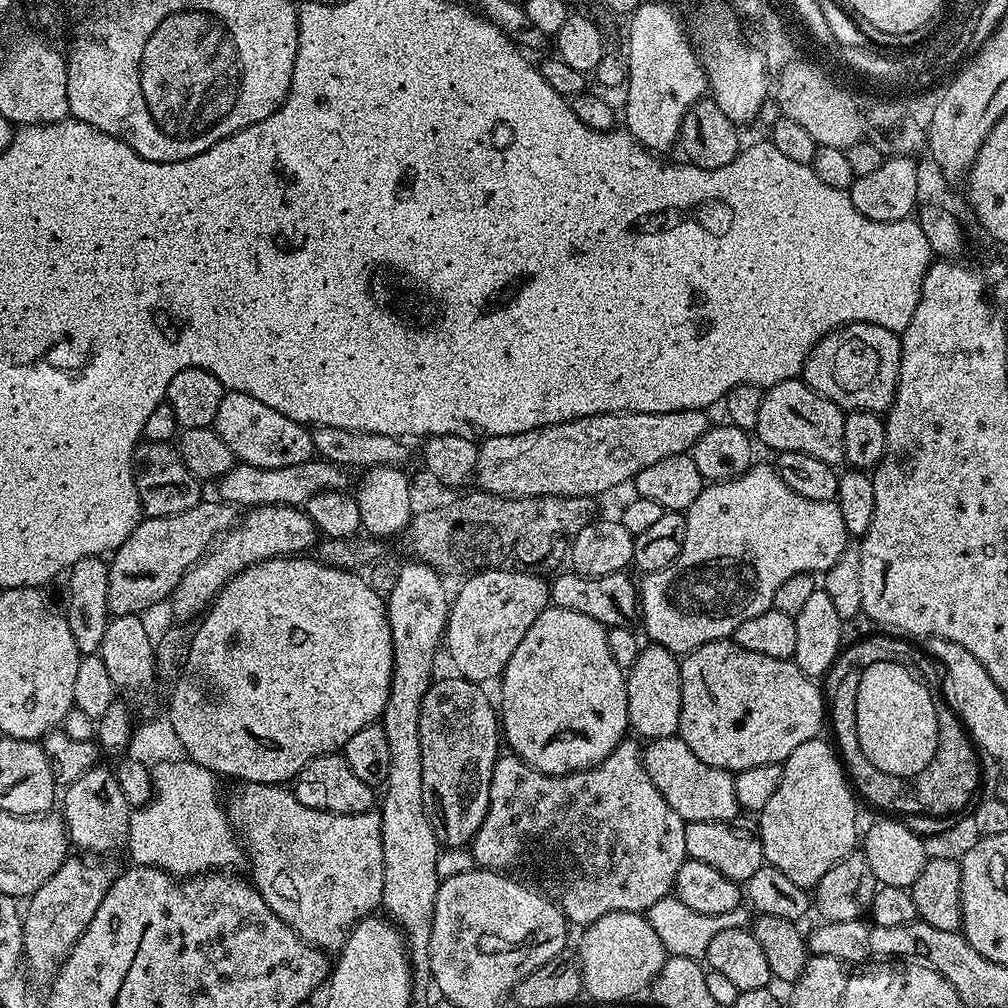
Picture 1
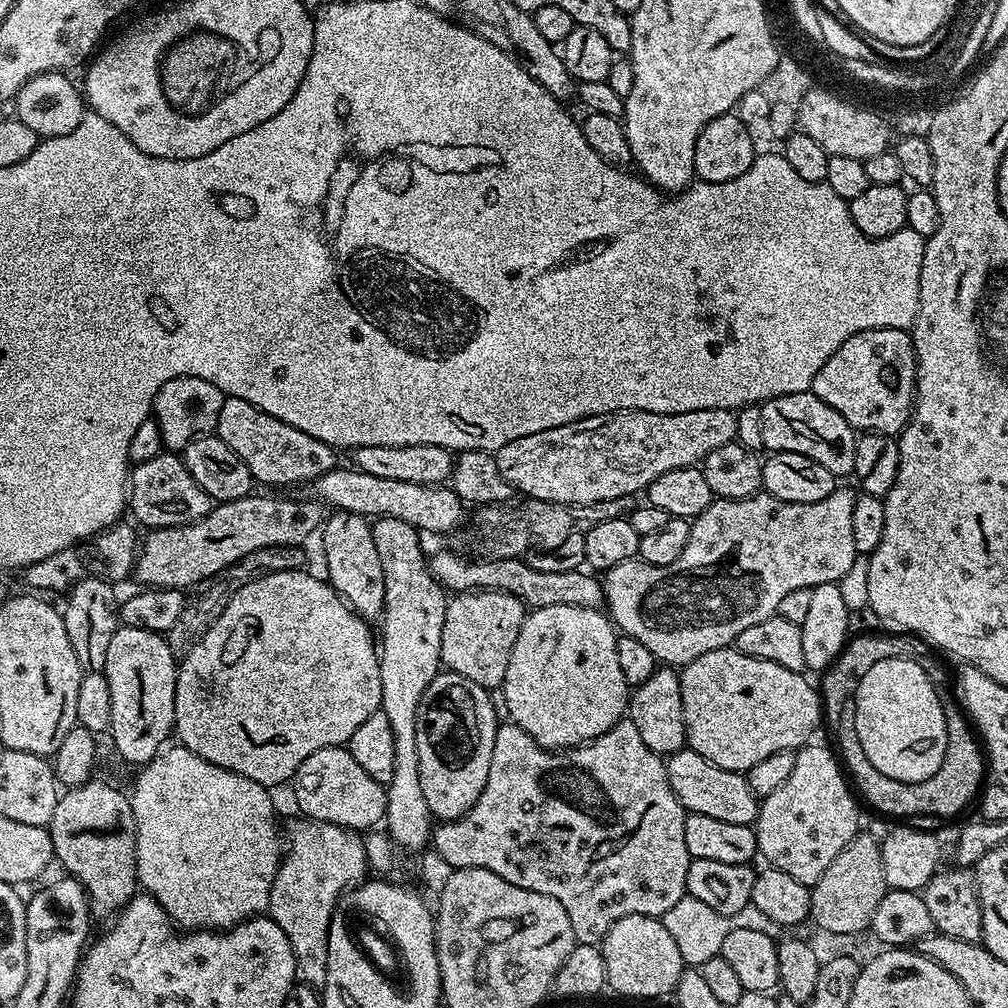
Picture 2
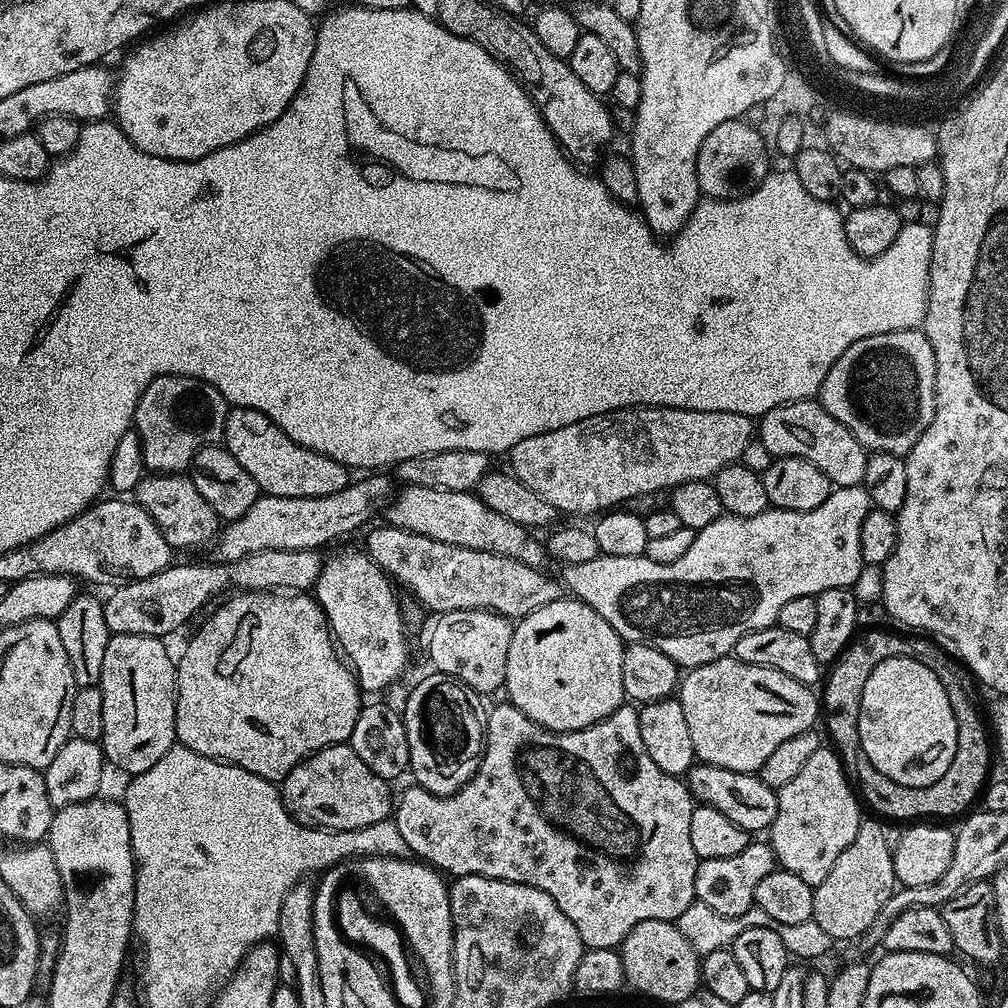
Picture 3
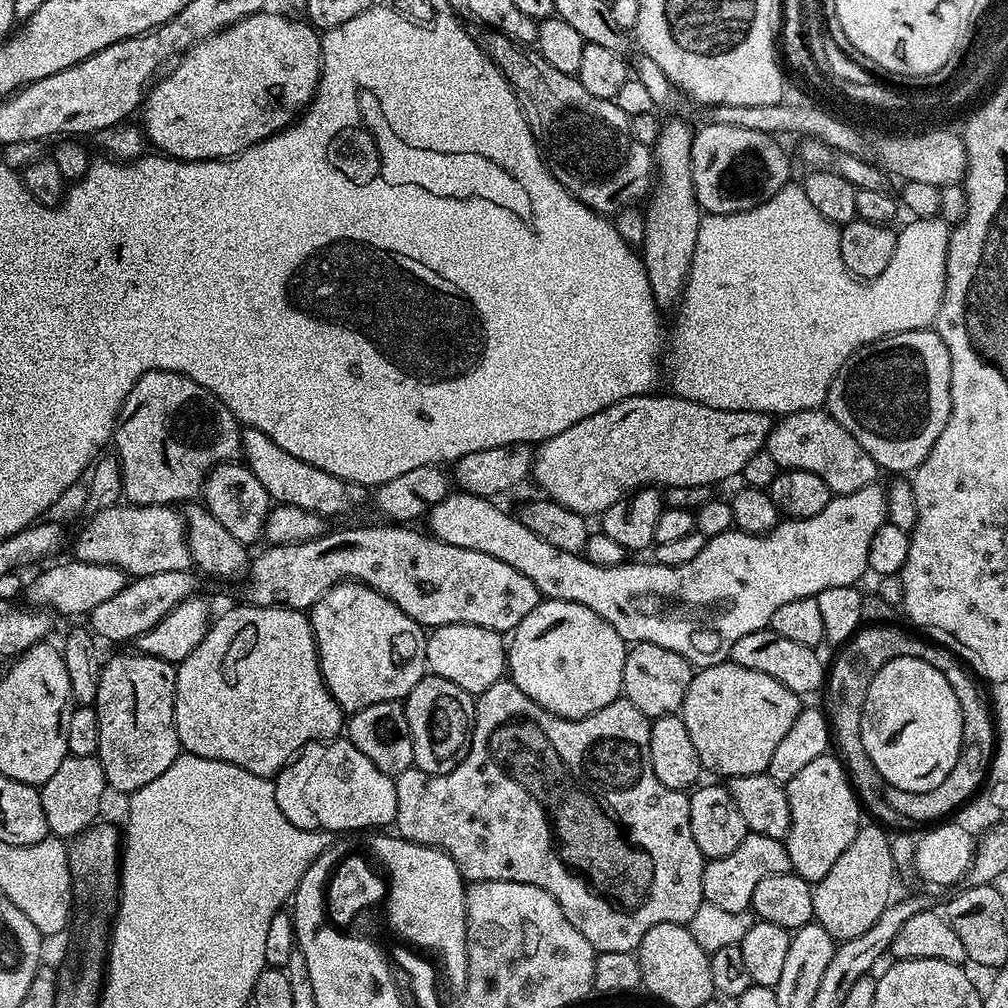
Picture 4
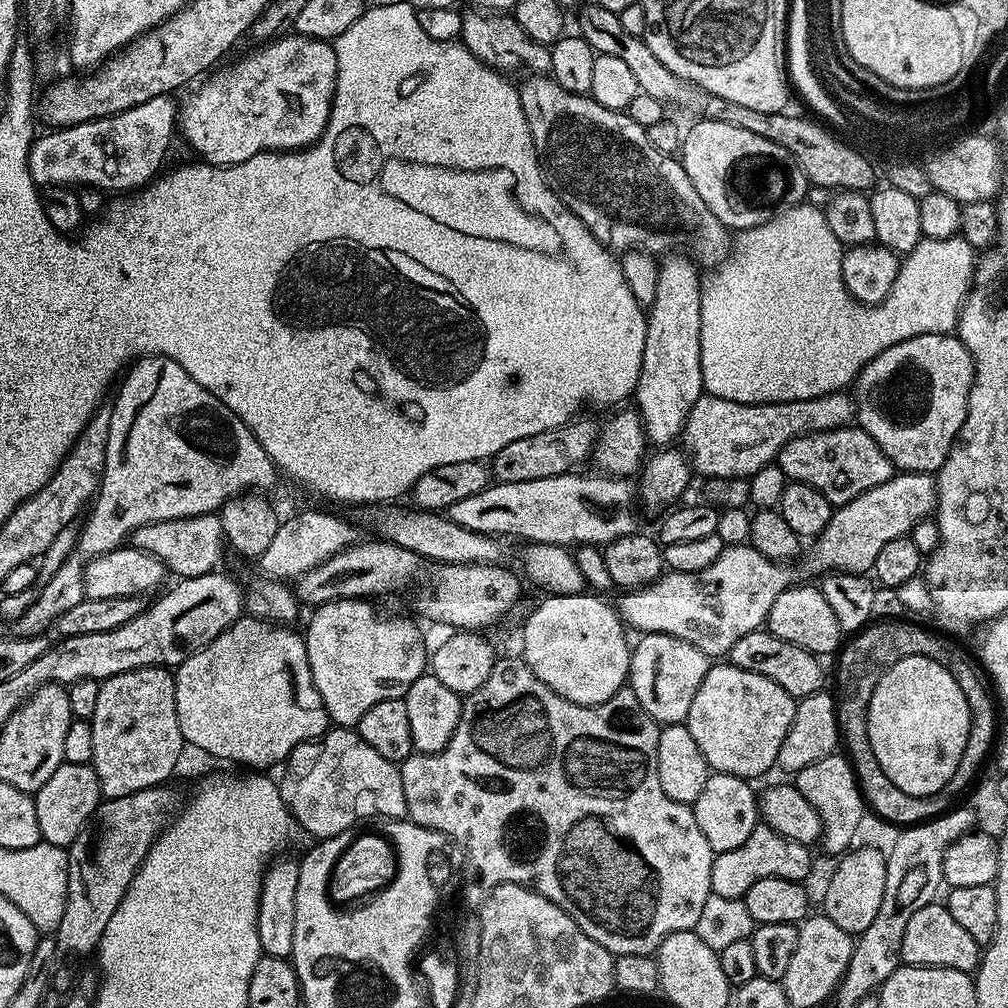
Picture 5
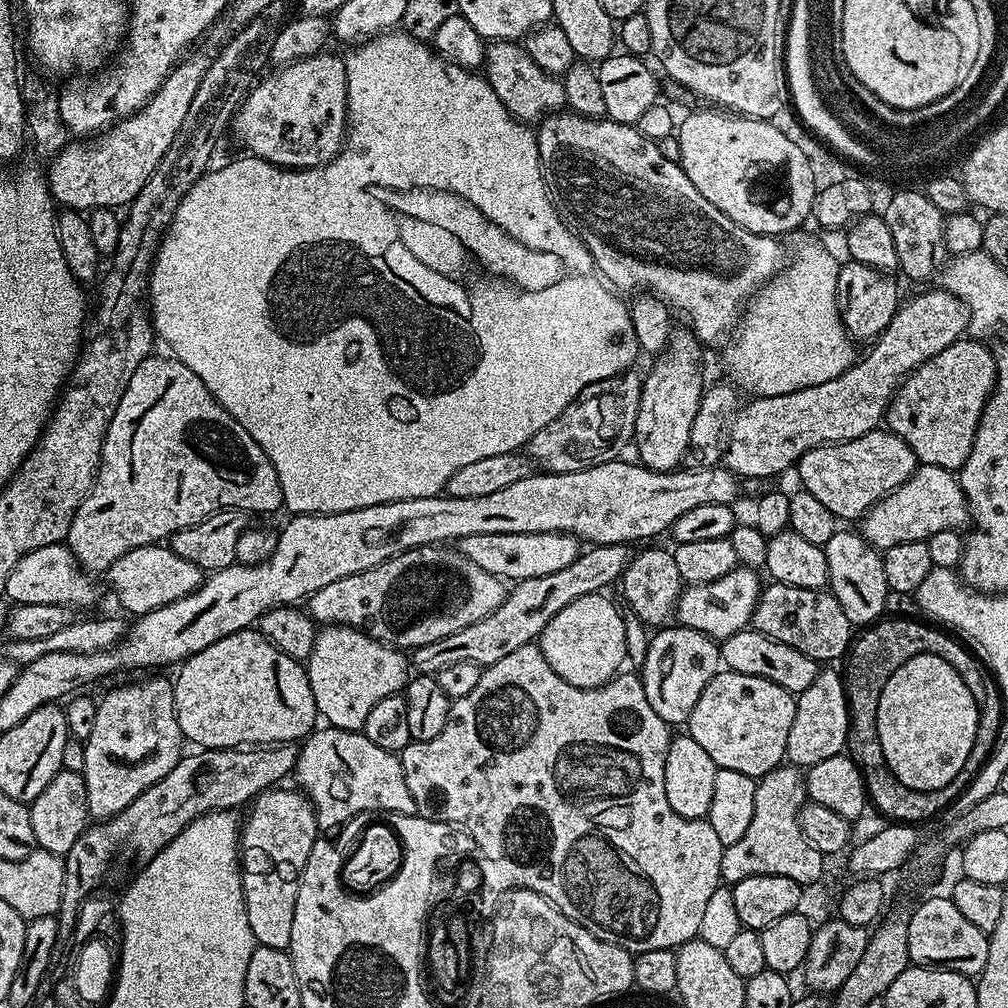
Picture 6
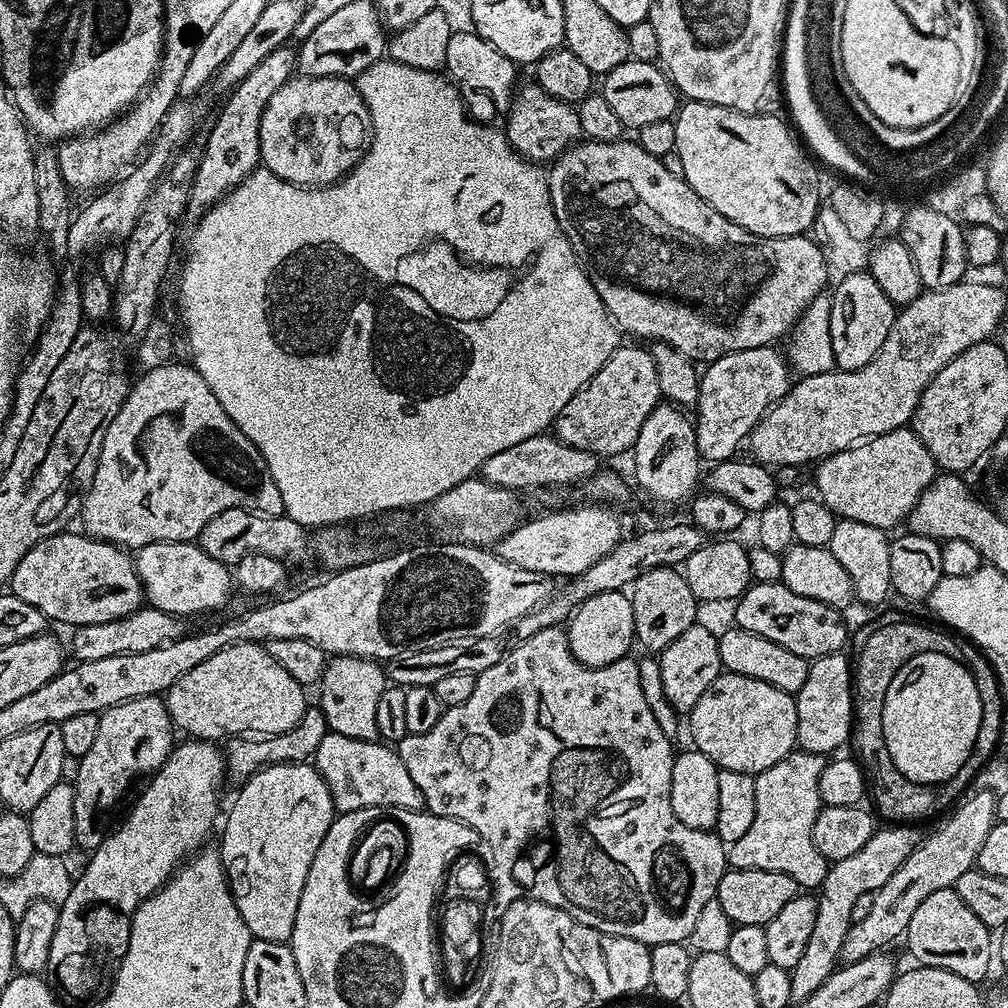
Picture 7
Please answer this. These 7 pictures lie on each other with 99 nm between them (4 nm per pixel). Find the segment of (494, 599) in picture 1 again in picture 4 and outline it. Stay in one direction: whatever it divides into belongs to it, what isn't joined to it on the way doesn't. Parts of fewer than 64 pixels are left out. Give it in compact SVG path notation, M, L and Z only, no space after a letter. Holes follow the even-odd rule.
M451 624L431 629L426 636L426 662L428 672L433 676L446 678L462 690L479 694L490 690L494 682L505 679L508 653L503 635L482 626Z

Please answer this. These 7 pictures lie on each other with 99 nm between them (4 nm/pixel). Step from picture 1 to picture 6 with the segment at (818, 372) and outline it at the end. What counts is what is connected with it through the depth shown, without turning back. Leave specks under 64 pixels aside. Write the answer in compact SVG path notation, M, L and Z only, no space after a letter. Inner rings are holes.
M976 338L956 340L950 346L946 346L946 350L934 354L934 358L922 362L913 372L909 372L900 381L899 388L888 401L887 431L902 438L902 442L906 442L910 450L914 450L920 464L942 466L946 470L956 472L966 462L974 446L974 434L984 413L988 395L996 385L996 357L993 349L991 347L988 349L984 344L987 343Z

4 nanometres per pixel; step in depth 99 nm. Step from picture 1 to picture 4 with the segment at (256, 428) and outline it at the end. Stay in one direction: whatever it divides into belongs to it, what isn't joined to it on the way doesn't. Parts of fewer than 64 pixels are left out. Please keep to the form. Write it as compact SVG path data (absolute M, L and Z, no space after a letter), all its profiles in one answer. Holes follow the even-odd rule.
M245 427L240 434L243 463L266 486L266 494L276 504L298 506L307 512L313 512L325 518L340 516L343 512L352 512L364 499L369 499L370 492L363 484L352 484L348 480L338 478L334 474L326 474L326 470L318 470L318 466L310 466L302 462L302 458L294 458L294 454L286 454L274 438L266 438L262 430Z

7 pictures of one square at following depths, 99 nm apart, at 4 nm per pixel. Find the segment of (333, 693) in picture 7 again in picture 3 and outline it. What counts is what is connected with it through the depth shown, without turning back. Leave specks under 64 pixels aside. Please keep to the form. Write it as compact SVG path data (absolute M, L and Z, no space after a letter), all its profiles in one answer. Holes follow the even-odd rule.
M344 548L332 557L325 559L314 585L314 598L324 611L328 620L328 629L332 631L333 641L356 674L356 682L361 693L380 692L388 688L404 672L408 664L408 636L404 633L404 616L400 613L400 604L396 601L397 589L393 581L368 556L367 551L356 548Z

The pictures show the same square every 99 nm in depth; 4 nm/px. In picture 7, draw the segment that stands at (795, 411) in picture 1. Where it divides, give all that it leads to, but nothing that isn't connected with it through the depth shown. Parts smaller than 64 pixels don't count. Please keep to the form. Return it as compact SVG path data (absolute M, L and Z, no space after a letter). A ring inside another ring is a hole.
M908 426L895 428L881 436L873 436L871 440L857 442L851 448L825 456L815 468L815 495L835 516L842 520L866 522L866 526L885 530L892 530L899 520L901 523L907 517L918 498L938 475L936 460L930 454L930 450L926 450L922 438L918 438L918 434Z

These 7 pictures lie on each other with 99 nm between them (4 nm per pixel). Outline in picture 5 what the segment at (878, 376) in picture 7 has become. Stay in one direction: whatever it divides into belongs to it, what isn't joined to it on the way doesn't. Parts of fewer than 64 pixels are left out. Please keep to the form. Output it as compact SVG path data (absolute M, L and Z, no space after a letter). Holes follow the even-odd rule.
M843 391L831 392L809 400L778 402L777 404L743 404L717 396L702 394L690 410L682 433L692 467L699 475L714 478L751 478L762 466L779 457L782 446L795 436L821 432L831 428L846 428L854 420L854 400Z

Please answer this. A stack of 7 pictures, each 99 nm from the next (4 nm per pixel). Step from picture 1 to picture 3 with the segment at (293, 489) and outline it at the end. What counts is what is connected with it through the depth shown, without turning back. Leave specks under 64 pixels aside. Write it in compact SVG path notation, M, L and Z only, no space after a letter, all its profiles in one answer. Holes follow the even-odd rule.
M409 484L395 493L394 499L387 505L387 508L387 523L391 527L404 528L407 532L422 534L438 542L514 558L531 568L543 569L545 567L545 545L540 540L536 541L532 537L535 535L530 534L528 528L502 517L495 510L490 510L489 506L486 506L485 502L472 492L430 490Z

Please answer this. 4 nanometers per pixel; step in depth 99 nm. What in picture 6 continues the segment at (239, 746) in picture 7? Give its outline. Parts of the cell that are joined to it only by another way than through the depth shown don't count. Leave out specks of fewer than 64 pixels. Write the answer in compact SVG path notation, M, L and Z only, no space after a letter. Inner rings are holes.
M291 743L243 748L205 748L196 750L193 756L181 755L174 770L170 770L166 778L154 782L154 786L142 790L142 794L138 794L138 798L134 798L134 802L130 802L126 810L114 814L109 820L102 820L85 828L78 842L74 842L74 846L70 846L70 850L63 856L65 881L62 884L62 898L58 913L61 937L71 937L75 933L76 919L80 916L80 909L95 893L92 891L107 878L108 871L112 868L112 859L115 858L116 851L119 850L123 840L132 840L132 856L137 860L137 865L149 864L168 843L178 838L178 834L187 824L194 822L199 816L205 816L207 812L227 812L240 810L240 807L243 809L245 805L261 796L269 788L277 787L281 782L287 781L284 779L287 776L289 779L296 771L299 754L299 747Z

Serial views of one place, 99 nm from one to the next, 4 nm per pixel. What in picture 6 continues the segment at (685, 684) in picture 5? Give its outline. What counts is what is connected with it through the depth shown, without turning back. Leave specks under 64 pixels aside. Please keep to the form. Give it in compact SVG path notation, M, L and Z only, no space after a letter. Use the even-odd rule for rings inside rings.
M661 627L649 639L645 662L638 668L638 675L654 714L669 726L684 726L694 706L698 706L702 690L706 690L708 683L721 671L720 644L693 628L672 627Z

